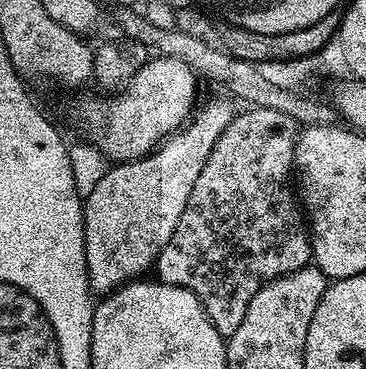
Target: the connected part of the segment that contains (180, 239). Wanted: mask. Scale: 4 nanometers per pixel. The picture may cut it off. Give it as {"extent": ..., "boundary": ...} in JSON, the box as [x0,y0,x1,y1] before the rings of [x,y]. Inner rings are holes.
{"extent":[156,106,312,338],"boundary":[[[251,106],[245,110],[247,112],[239,111],[235,115],[208,154],[208,162],[204,162],[204,170],[200,170],[192,194],[188,194],[188,206],[184,206],[184,214],[180,214],[180,222],[176,222],[176,230],[172,238],[168,238],[168,246],[158,255],[156,265],[156,276],[162,283],[187,288],[198,296],[212,326],[216,326],[224,338],[236,334],[248,302],[252,302],[267,280],[287,276],[307,267],[312,260],[310,237],[299,201],[292,188],[290,193],[289,186],[282,184],[292,176],[300,125],[279,110]]]}

